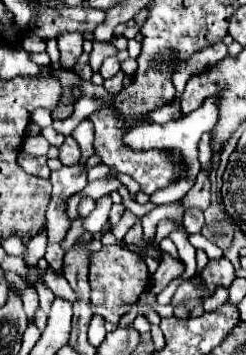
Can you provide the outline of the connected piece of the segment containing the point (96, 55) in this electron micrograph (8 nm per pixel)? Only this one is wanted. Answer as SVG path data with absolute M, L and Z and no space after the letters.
M94 42L92 52L90 52L90 66L92 66L94 70L98 70L100 64L102 64L102 60L108 58L110 52L118 52L114 44L110 44L110 42Z

